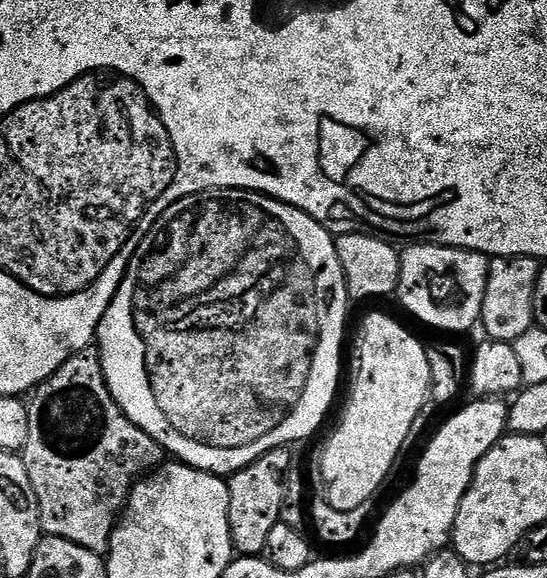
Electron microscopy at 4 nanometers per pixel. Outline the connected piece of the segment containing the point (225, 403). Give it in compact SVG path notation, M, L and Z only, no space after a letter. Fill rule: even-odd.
M209 189L209 190L208 190L208 192L207 192L207 193L195 193L195 194L194 194L194 195L190 195L190 196L189 196L189 197L184 197L184 198L182 198L182 200L181 200L181 201L176 201L176 202L174 202L174 204L172 204L172 206L171 206L171 207L170 207L170 208L169 208L169 209L168 209L168 210L166 210L166 211L165 211L165 212L164 212L164 214L163 214L163 215L161 215L161 216L160 216L160 218L158 218L158 219L157 219L157 221L155 221L155 223L153 223L153 225L152 225L152 226L151 226L151 227L150 227L150 231L149 231L149 232L148 232L148 234L147 234L147 235L145 235L145 237L144 237L144 238L143 238L143 239L142 239L142 243L141 243L141 244L140 244L140 245L139 245L139 247L138 247L138 248L136 248L136 254L135 254L135 255L134 255L134 256L132 256L132 261L131 261L131 262L130 262L130 264L128 264L128 269L127 269L127 270L126 270L126 272L125 272L125 273L124 273L124 278L122 278L122 279L121 279L121 281L120 281L120 290L118 290L118 292L116 292L116 294L115 294L115 295L114 295L114 299L113 299L113 300L112 300L112 302L111 302L111 303L109 303L109 305L108 305L108 309L107 309L107 310L106 310L106 312L104 312L104 318L102 318L102 320L101 320L101 321L100 321L100 327L99 327L99 330L98 330L98 352L99 352L99 355L100 355L100 362L101 362L101 363L102 363L102 367L103 367L103 368L104 368L104 378L105 378L105 379L106 379L106 383L107 383L107 384L108 384L108 390L109 390L109 391L111 391L111 392L112 392L112 397L113 397L113 398L114 398L114 399L115 399L115 401L116 401L116 402L117 402L117 403L118 403L118 407L119 407L119 408L120 408L120 410L122 410L122 411L123 411L123 412L124 412L124 413L125 413L125 415L126 415L126 416L128 416L128 417L129 417L129 418L130 418L130 419L131 419L131 420L132 420L132 422L133 422L133 423L134 423L134 424L136 424L136 425L137 425L137 426L138 426L138 427L142 427L142 431L146 431L146 435L150 435L150 436L151 436L151 437L153 437L153 439L154 439L154 440L156 440L156 441L157 441L157 442L158 442L158 443L159 443L159 445L161 445L161 447L163 447L163 448L164 448L164 451L165 451L165 454L168 454L168 455L171 455L171 456L172 456L172 457L173 457L173 458L175 458L175 460L177 460L177 461L179 461L179 462L181 462L181 463L183 463L183 464L186 464L186 465L193 465L193 467L195 467L195 468L196 468L196 469L201 469L201 470L202 470L202 471L206 471L206 472L207 472L207 473L214 473L214 474L217 474L217 475L231 475L231 474L233 474L233 473L237 473L237 472L238 472L238 470L240 470L240 469L245 469L245 467L247 467L247 466L248 466L248 465L249 465L249 463L250 463L250 462L252 462L252 461L257 461L257 459L259 459L259 457L260 457L260 456L262 456L262 454L264 454L264 453L269 453L269 451L270 451L270 450L271 450L271 449L274 449L274 448L276 448L276 446L277 446L277 445L287 445L287 446L291 446L291 445L292 445L292 444L293 444L293 442L292 442L292 441L304 441L304 440L306 440L306 439L307 439L307 437L312 437L312 436L314 436L314 435L315 435L315 433L316 433L316 432L318 432L318 431L319 431L319 429L320 429L320 424L322 424L322 423L323 423L323 421L324 421L324 416L326 416L326 415L327 415L327 413L328 413L328 412L330 412L330 411L331 411L331 409L332 409L332 404L334 404L334 403L335 403L335 401L336 401L336 388L338 388L338 387L339 387L339 385L340 385L340 348L342 348L342 347L343 347L343 345L344 345L344 324L346 324L346 323L347 323L347 321L348 321L348 305L349 305L349 306L350 306L350 298L349 298L349 295L348 295L348 288L347 288L347 287L346 287L346 279L345 279L345 278L344 278L344 272L343 272L343 271L342 271L342 263L338 263L338 251L337 251L337 250L336 250L336 237L335 237L335 236L333 236L333 234L331 234L331 233L329 233L329 232L328 232L328 230L327 230L327 228L325 228L325 226L323 226L323 225L321 225L321 224L320 224L320 222L318 222L318 221L315 221L315 220L314 220L314 218L313 218L313 217L312 217L312 216L310 216L310 215L309 215L309 214L308 214L308 213L304 213L304 212L302 212L302 211L301 211L301 210L300 210L300 209L296 209L296 208L294 208L294 207L293 207L293 206L292 206L292 205L288 205L288 204L286 204L286 203L285 203L285 201L275 201L275 199L274 199L274 198L272 198L272 197L266 197L266 196L264 196L264 194L262 194L262 193L252 193L252 192L250 192L250 191L249 191L249 190L248 190L248 189ZM296 263L300 263L300 269L302 269L302 265L308 265L308 266L309 266L309 267L310 267L310 275L314 275L314 291L315 291L315 292L316 292L316 293L300 293L300 283L294 283L294 281L290 281L290 277L288 277L288 275L290 275L290 269L298 269L298 267L296 267ZM308 351L314 351L314 355L313 355L313 356L312 356L312 357L306 357L306 355L309 355L309 354L308 354ZM288 353L294 353L294 357L292 357L292 359L296 359L296 361L294 361L294 363L296 363L296 365L294 365L294 367L288 367ZM306 359L312 359L312 366L311 366L311 367L306 367L306 365L302 365L302 361L304 361L304 363L306 363ZM290 371L292 371L292 373L304 373L304 374L306 374L306 376L307 376L307 377L308 377L308 378L307 378L307 379L306 379L306 387L305 387L305 388L304 388L304 390L303 390L303 391L302 391L302 395L301 395L301 396L300 396L300 398L299 398L299 399L298 399L298 403L297 403L297 404L296 404L296 406L295 406L295 407L294 407L294 408L293 408L293 409L291 409L291 408L290 408L290 407L289 407L289 406L288 406L288 373L290 373Z

